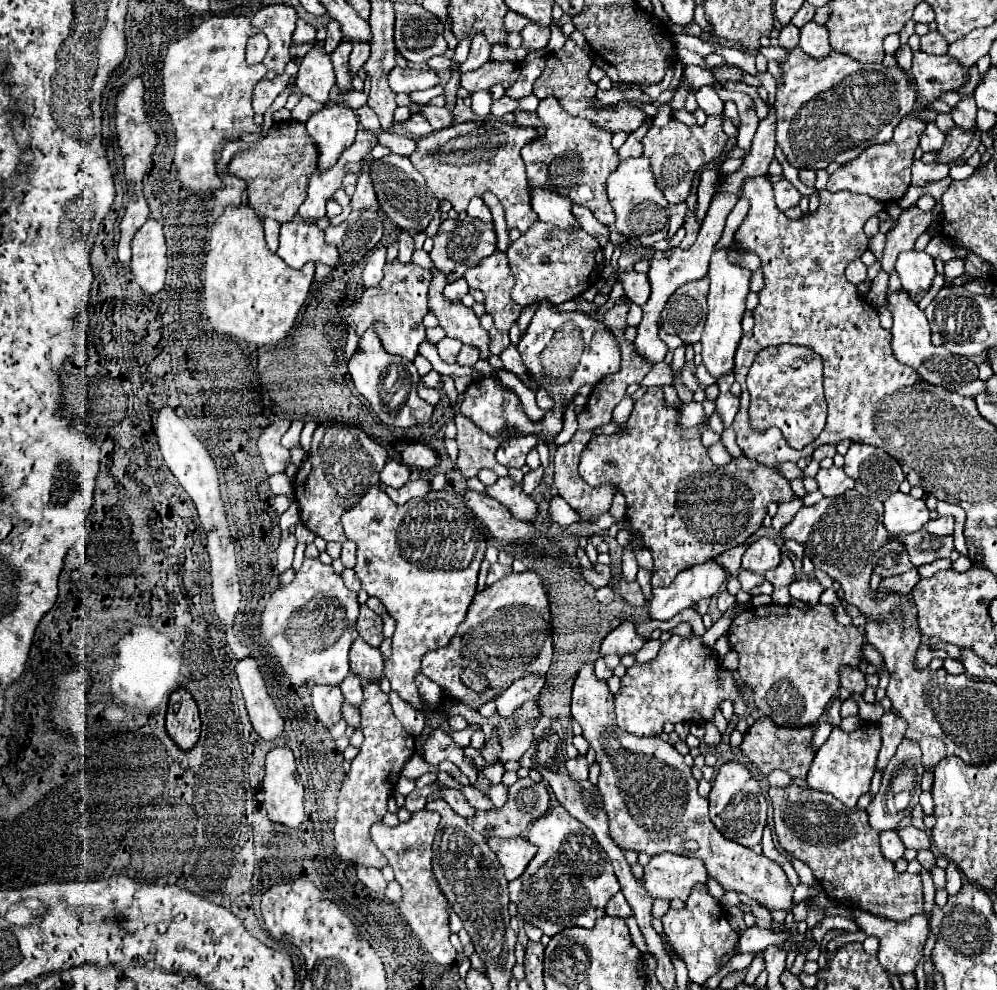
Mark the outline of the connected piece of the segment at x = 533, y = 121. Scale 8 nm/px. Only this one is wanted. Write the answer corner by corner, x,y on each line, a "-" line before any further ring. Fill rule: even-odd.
516,109
514,112
515,123
524,128
534,128
538,132
538,138
542,138
546,134
546,126
542,124
536,112
528,112

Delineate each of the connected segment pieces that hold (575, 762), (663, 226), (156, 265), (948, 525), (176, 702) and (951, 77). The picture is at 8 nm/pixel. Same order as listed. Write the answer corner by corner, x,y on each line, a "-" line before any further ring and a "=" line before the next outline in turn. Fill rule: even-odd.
578,754
576,758
570,758
566,762
566,768
568,768
572,780
576,780
576,782
582,782
582,780
588,778
588,762
586,762
584,754
=
628,158
618,164
618,168
606,180
606,192
610,204
616,212
616,230
628,238
636,238
642,246
652,246
658,240
664,240
668,234
668,218
670,206
660,188
656,186
656,178
650,168
650,158
=
148,220
132,240
132,262
130,262
134,280
148,294
156,294
164,286
168,254
162,224
=
946,516
946,518
936,518
936,520
930,520
930,524
926,524
926,528
930,534
936,534
936,536
952,536
954,534
954,516
=
186,688
172,692
166,714
166,728
182,750
190,750
196,744
200,736
200,716
196,702
=
918,52
912,62
912,76
918,86
918,104
928,108
946,92
958,92
970,78
968,68
962,68
952,56
937,56

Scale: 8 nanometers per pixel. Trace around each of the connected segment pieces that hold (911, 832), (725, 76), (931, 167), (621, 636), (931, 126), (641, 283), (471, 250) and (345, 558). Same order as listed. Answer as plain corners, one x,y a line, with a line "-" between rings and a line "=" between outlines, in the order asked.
914,826
898,828
898,834
902,836
902,842
912,850
930,850
930,838
924,830
918,830
=
724,64
720,68
714,70
714,76
718,80
740,80
742,78
742,70
736,68
736,66
730,66
730,64
=
916,160
912,164
912,184
914,186
926,186
930,182
942,180
949,175
950,166
946,164
924,164
922,160
=
622,622
616,630
612,630
600,644
600,656
608,654
636,654
644,646
644,640
636,634
636,626
632,622
=
928,122
926,132
922,134
920,140
920,148
924,152
938,152
938,148
944,144
944,134
938,130
938,126
934,122
=
626,272
626,274
616,274
616,278
624,284
626,298
630,298
638,306
646,304
648,296
650,296
650,282
648,282
646,274
=
466,218
466,220
444,220
438,228
438,234
434,238
434,248
430,252
430,258
442,274
446,274
448,282
454,282
464,276
464,272
472,266
476,266
482,258
488,258
496,252
496,232
492,224
486,224
482,220
=
344,542
342,544
342,562
344,562
344,568
354,568
356,566
356,544
354,542

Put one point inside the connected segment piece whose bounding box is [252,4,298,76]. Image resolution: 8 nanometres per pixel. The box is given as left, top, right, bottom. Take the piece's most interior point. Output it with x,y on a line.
278,22

